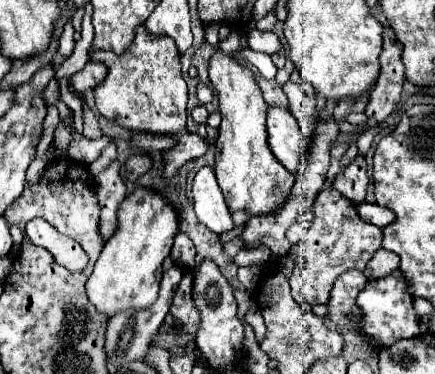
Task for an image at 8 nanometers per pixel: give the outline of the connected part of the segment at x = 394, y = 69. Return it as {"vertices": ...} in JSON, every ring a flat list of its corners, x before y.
{"vertices":[[383,26,383,52,381,52,381,76,369,96,365,114,369,118,375,118,377,122,383,122,397,106,403,82,405,82,405,66,401,62,401,44,393,32,391,26]]}

